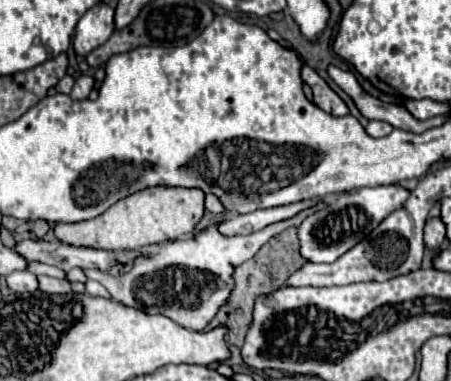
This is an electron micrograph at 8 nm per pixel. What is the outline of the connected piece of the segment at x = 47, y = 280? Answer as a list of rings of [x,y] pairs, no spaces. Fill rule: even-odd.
[[[39,275],[39,289],[45,293],[69,293],[69,281],[65,279],[55,279],[55,277],[47,277],[47,275]]]

